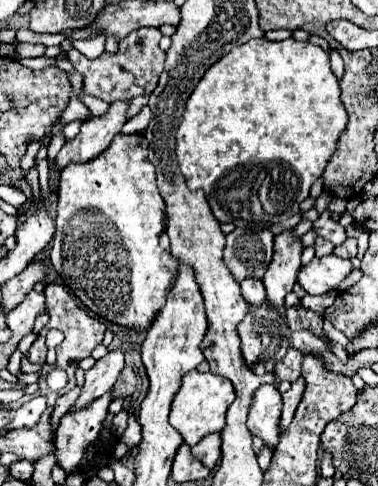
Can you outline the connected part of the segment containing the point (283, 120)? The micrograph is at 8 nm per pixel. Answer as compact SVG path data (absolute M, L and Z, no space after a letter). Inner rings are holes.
M264 38L258 40L250 40L244 46L236 46L232 52L228 52L226 56L222 56L216 64L212 64L206 72L206 76L202 76L202 80L198 82L198 86L194 88L194 92L188 98L186 104L186 112L184 118L178 126L178 134L176 134L176 156L178 156L178 164L180 170L186 178L186 184L190 190L202 188L208 196L208 204L214 212L214 216L220 222L232 222L234 226L240 228L252 228L252 230L264 230L270 228L272 224L278 224L282 220L292 218L298 212L298 206L308 198L310 186L322 176L326 164L330 162L332 154L338 148L338 140L342 136L342 132L346 130L348 124L348 112L340 100L340 82L338 78L332 74L330 70L330 56L324 48L310 44L310 42L296 42L292 38L282 40L282 42L270 42Z

